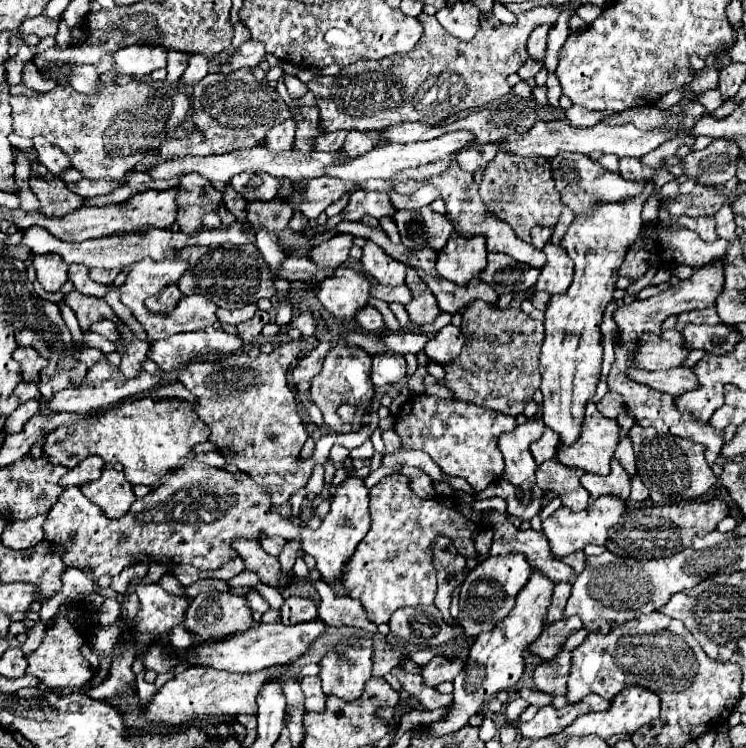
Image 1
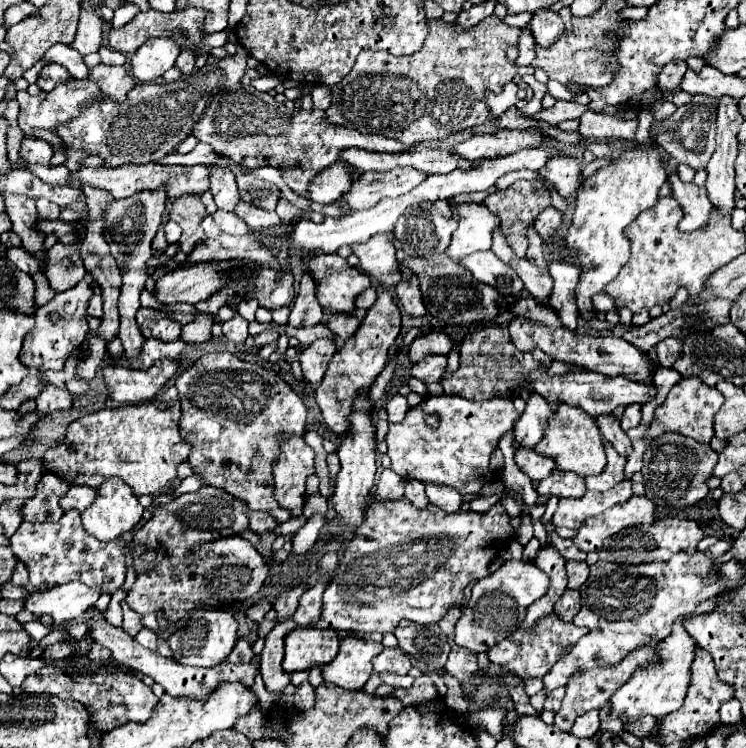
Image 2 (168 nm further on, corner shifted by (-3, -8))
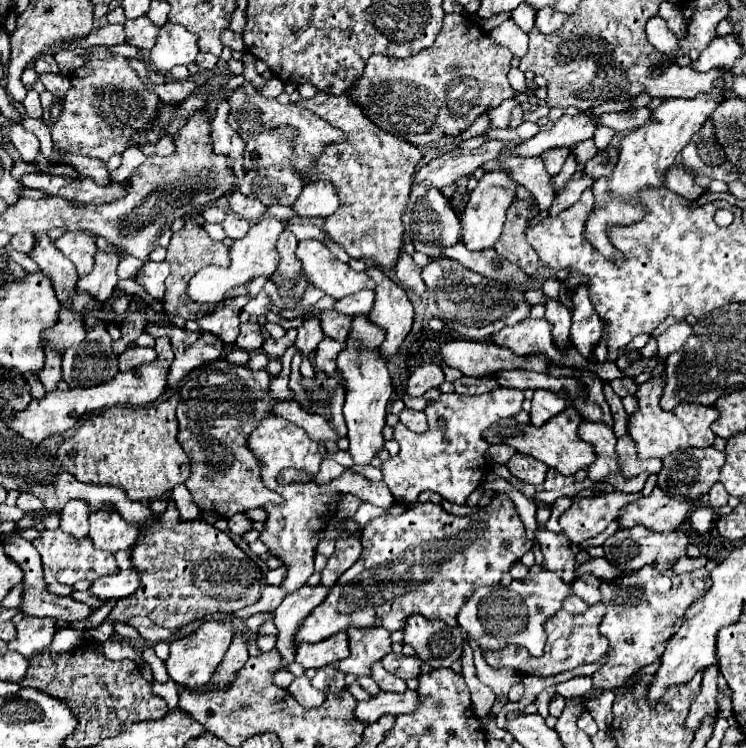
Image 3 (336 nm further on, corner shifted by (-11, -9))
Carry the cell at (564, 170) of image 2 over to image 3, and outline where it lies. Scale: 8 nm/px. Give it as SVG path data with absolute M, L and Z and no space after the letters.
M546 150L544 156L540 156L540 158L544 160L548 174L556 176L562 170L568 156L570 156L570 150Z

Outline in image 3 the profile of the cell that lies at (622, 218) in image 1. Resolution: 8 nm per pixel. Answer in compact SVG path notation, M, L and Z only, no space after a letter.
M720 86L712 94L700 94L692 100L684 98L668 98L662 106L652 110L652 118L624 136L620 146L620 160L614 168L614 172L606 178L600 178L594 182L592 192L596 196L596 208L588 214L584 238L600 250L602 256L612 260L616 266L622 266L626 262L626 256L616 250L610 242L610 230L618 226L626 226L632 222L640 222L648 212L642 204L638 192L660 188L664 184L668 168L674 164L678 152L688 144L688 138L692 138L694 130L700 130L700 126L706 122L706 118L714 112L714 108L722 102L724 96L720 96Z

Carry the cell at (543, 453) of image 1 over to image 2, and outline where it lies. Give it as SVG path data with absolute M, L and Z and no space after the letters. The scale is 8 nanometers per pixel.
M518 449L514 453L514 461L520 467L520 471L524 471L532 481L542 481L554 469L552 459L542 457L532 449Z

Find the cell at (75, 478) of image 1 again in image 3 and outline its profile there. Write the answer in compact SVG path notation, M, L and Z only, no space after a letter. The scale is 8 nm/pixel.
M70 500L62 510L60 528L68 530L68 534L82 538L88 534L88 516L90 516L90 504L86 500Z

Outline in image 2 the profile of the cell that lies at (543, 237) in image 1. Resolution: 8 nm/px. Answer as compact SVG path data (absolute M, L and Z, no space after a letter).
M548 207L544 209L538 217L536 217L536 231L540 233L540 237L546 241L558 227L560 227L560 219L562 219L562 213L554 207Z

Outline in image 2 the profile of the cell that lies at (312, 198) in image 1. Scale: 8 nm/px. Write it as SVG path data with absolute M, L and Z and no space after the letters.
M396 167L386 173L366 171L360 175L358 181L352 183L352 191L342 195L340 201L336 201L336 207L340 207L344 201L354 211L370 209L382 197L398 197L402 193L412 191L426 177L426 173L416 171L414 167Z

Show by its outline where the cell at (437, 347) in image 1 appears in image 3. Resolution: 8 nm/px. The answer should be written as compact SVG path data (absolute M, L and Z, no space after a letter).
M424 364L412 372L406 392L412 396L422 396L426 390L438 388L442 382L444 382L442 366L440 364Z

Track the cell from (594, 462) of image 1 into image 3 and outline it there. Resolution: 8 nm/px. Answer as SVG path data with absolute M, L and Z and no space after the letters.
M570 406L570 408L562 410L560 414L556 414L548 424L544 424L544 428L534 428L532 424L518 424L514 418L506 418L506 420L500 420L496 426L490 426L484 432L484 438L488 438L488 442L492 442L492 444L510 444L518 452L538 458L540 462L548 464L550 468L558 470L560 474L572 476L578 470L586 470L596 460L594 446L590 442L584 442L578 436L580 424L582 424L580 414L576 412L576 408Z

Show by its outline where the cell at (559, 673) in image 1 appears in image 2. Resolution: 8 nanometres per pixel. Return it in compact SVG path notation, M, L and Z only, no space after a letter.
M556 689L556 691L552 691L548 697L546 697L546 701L544 701L544 709L548 709L548 711L558 711L560 709L560 701L562 701L562 695L564 695L564 689Z

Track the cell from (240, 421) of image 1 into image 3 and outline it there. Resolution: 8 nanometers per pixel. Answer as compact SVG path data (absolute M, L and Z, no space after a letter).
M224 358L210 362L202 368L196 368L188 374L184 380L184 386L180 388L180 404L178 404L178 422L180 422L180 432L178 432L178 442L182 448L190 454L192 458L192 474L184 482L190 494L194 496L194 502L198 504L200 510L210 508L218 510L224 518L234 516L236 512L246 512L264 504L283 504L284 499L270 488L266 488L264 480L260 478L262 464L254 456L254 452L248 448L248 434L256 430L256 426L272 416L270 410L278 404L278 400L248 400L252 396L268 396L268 384L272 376L266 370L250 370L248 366L236 366Z

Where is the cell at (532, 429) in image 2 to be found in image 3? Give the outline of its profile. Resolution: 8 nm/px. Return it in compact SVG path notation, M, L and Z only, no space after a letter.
M536 390L532 398L532 410L530 410L530 424L532 426L544 426L552 416L560 414L564 410L564 398L560 394L548 394L548 390Z

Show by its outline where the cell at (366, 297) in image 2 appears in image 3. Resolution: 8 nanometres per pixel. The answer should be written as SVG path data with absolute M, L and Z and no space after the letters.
M361 290L356 294L346 296L336 300L333 309L338 313L350 314L368 314L373 307L375 292L373 290Z

